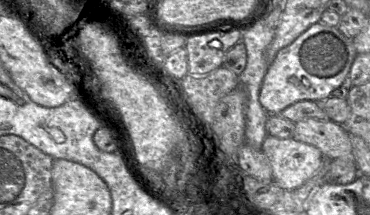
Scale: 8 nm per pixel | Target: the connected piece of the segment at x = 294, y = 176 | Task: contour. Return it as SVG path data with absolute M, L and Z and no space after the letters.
M266 135L261 150L267 156L272 180L283 190L303 185L318 171L325 156L309 144L293 138Z

